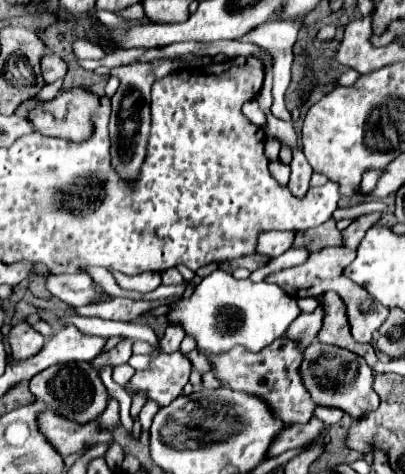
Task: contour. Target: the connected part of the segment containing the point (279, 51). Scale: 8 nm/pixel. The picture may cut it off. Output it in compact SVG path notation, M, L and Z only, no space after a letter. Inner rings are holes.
M268 21L256 29L252 29L242 41L252 41L262 47L266 47L274 55L274 103L272 103L272 115L290 121L290 111L284 105L284 91L290 85L292 79L292 45L296 41L298 29L302 21Z

